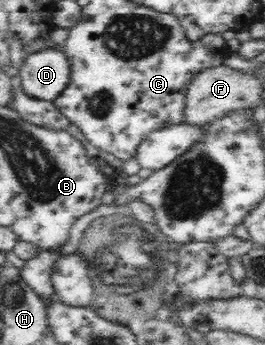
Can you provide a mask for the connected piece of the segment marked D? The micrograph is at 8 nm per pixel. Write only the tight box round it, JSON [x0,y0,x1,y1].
[16,46,70,100]

